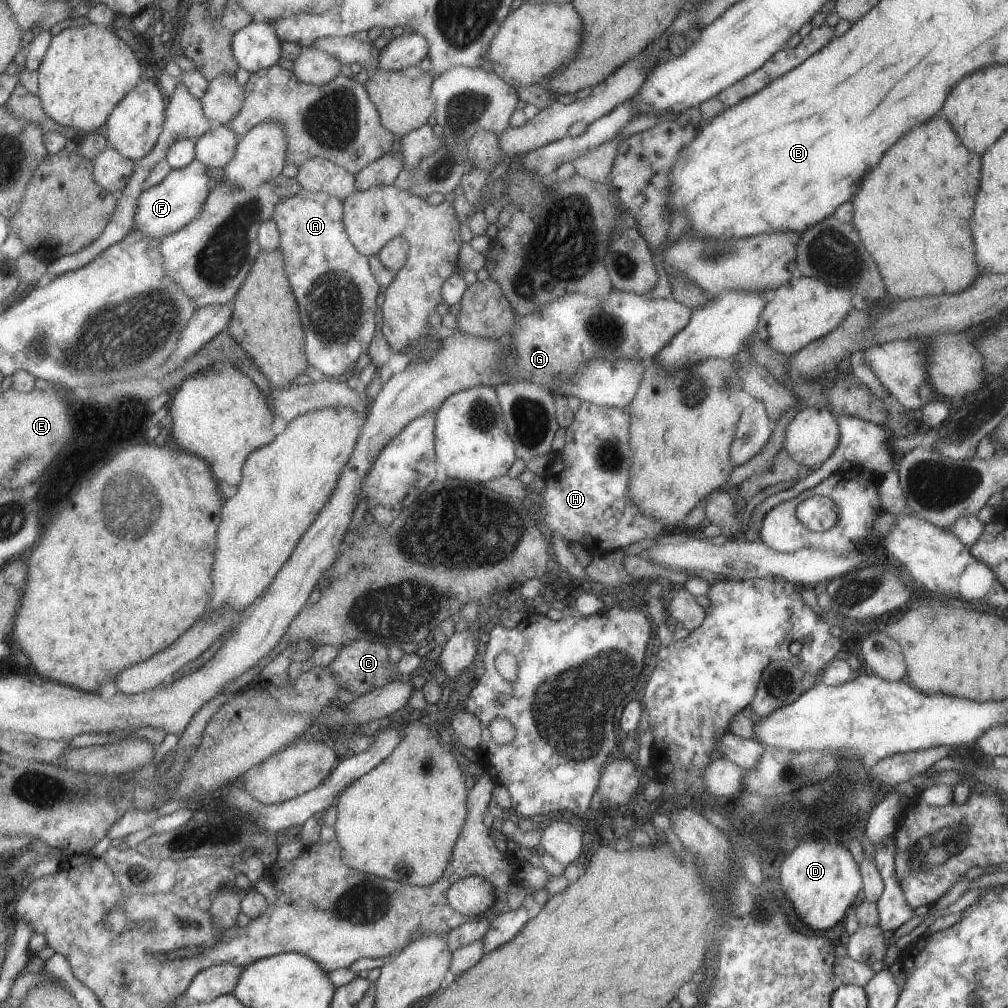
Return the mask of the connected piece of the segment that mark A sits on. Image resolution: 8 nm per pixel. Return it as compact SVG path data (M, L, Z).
M301 189L290 198L275 205L271 220L280 234L279 250L284 258L284 273L297 298L300 323L304 336L304 351L309 365L324 375L336 378L353 369L357 358L366 355L378 327L379 303L382 288L369 271L367 257L359 254L342 225L342 200L324 192Z

